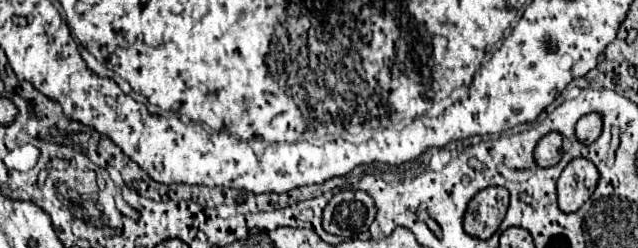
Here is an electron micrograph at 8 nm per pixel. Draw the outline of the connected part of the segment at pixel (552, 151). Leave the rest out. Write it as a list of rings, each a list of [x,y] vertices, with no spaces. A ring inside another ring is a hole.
[[[555,131],[547,133],[535,147],[535,161],[541,167],[557,165],[561,161],[561,143],[563,143],[561,133],[555,133]]]

